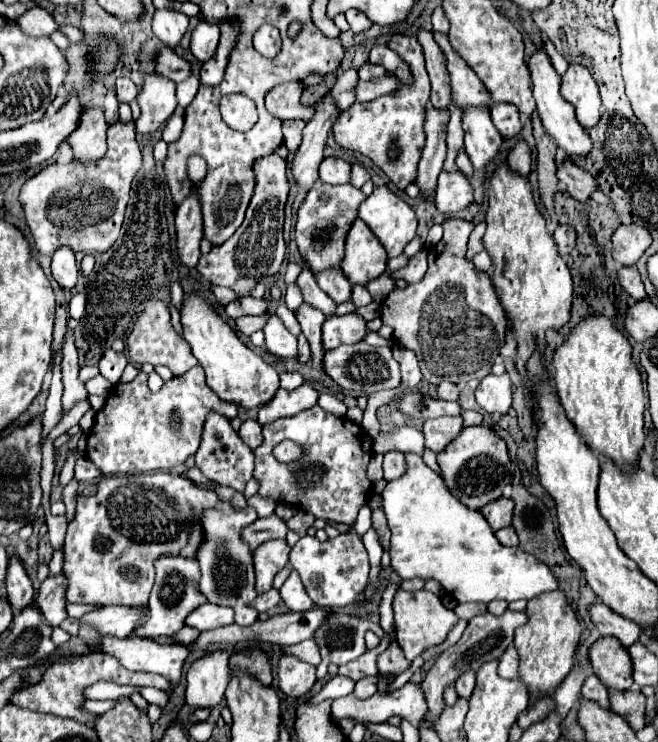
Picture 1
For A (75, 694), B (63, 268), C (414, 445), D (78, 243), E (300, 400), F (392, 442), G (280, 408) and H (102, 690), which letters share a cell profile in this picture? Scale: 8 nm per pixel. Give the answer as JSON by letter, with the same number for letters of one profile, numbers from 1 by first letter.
{"A":1,"B":2,"C":3,"D":4,"E":5,"F":3,"G":5,"H":6}

